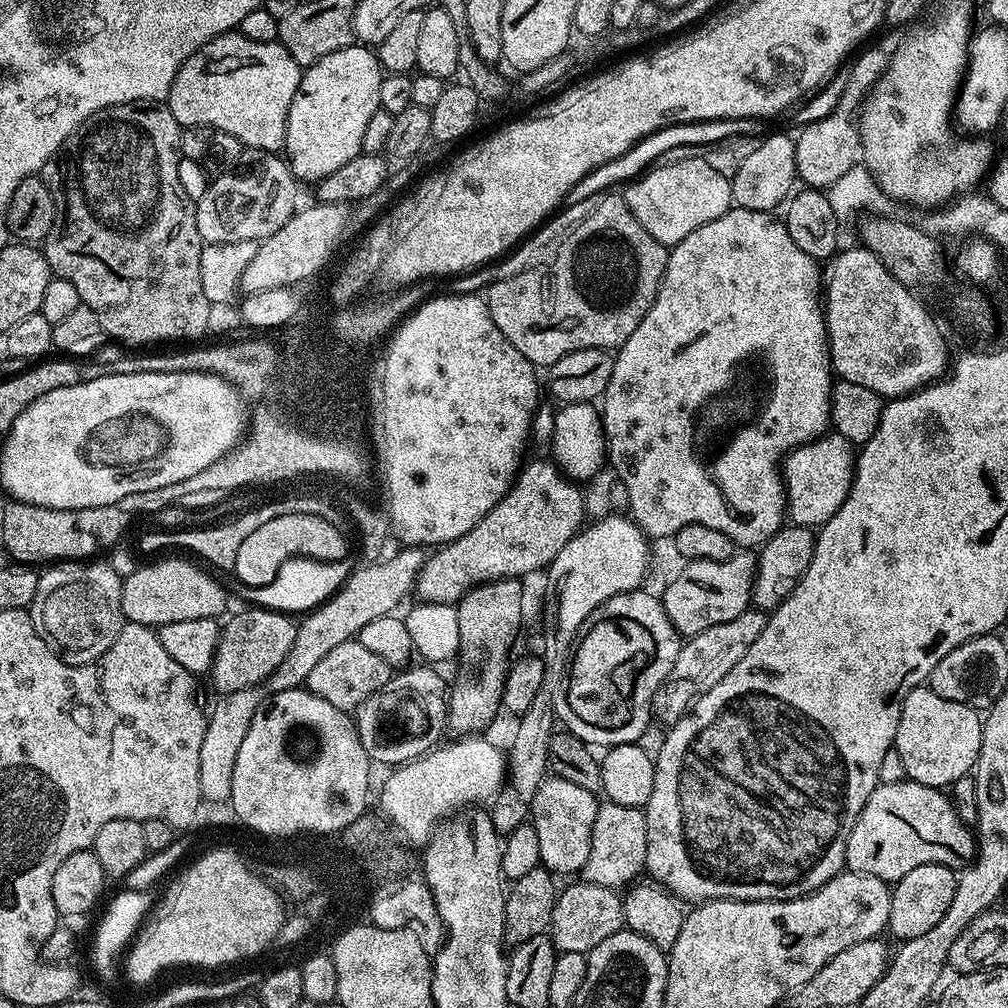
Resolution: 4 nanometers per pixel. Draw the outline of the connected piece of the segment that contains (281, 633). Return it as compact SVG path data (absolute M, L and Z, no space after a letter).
M257 606L249 607L248 610L234 617L228 625L225 623L220 633L210 669L210 677L220 694L263 685L268 676L274 674L278 666L282 666L294 646L298 624L291 615Z

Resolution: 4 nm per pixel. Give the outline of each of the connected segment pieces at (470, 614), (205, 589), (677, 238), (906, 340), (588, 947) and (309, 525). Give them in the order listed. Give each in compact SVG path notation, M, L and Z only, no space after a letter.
M519 579L487 580L484 584L477 584L455 605L454 623L460 631L458 641L458 661L460 660L460 677L456 685L451 685L448 692L448 723L446 725L453 737L471 736L483 733L484 727L501 711L502 690L504 678L508 674L510 659L508 651L516 640L516 631L520 628L520 615L524 612L524 588Z
M160 560L157 564L144 564L123 577L122 610L129 624L147 624L159 626L170 622L186 622L190 618L216 618L224 608L226 591L208 573L204 573L187 560Z
M700 154L688 156L685 160L672 160L669 164L663 164L633 179L624 189L629 188L623 189L622 195L630 214L634 214L638 222L642 222L642 230L646 230L646 234L650 234L650 238L654 238L659 244L671 246L682 242L686 234L694 234L698 226L706 226L706 222L714 222L714 218L722 218L722 214L726 214L729 208L733 207L732 182L729 177L718 174L718 170L713 170L710 162L706 162Z
M855 246L837 251L822 276L822 307L833 373L874 390L882 398L906 396L941 379L950 364L948 348L935 318L916 296L870 249Z
M579 883L572 884L569 888L561 887L556 898L550 939L557 953L590 953L594 946L598 946L598 942L606 942L610 934L624 928L624 901L621 893L606 885Z
M283 512L278 514L278 518L270 518L270 522L258 526L258 530L252 531L243 540L238 549L234 576L246 587L262 587L275 580L279 568L287 560L296 557L323 561L343 560L349 555L348 540L344 534L318 514Z

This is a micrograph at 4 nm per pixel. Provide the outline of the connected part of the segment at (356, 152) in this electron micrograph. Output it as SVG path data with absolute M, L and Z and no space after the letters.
M354 42L349 48L343 48L334 54L326 54L326 58L303 69L300 85L290 106L283 147L288 166L297 181L318 182L326 178L326 174L334 174L334 170L339 170L341 166L346 166L346 162L361 155L362 137L366 126L373 114L380 109L378 90L381 75L379 55L371 47L359 42Z

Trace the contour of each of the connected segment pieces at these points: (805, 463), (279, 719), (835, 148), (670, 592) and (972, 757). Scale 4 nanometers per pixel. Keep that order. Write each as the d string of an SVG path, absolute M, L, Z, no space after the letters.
M834 430L808 444L791 449L782 460L782 483L786 516L801 528L815 529L828 521L848 497L852 474L856 471L854 446Z
M307 687L287 688L281 692L265 695L258 706L254 718L250 722L250 730L246 730L246 738L242 746L238 746L238 758L234 761L234 786L230 807L236 811L235 819L244 828L253 832L261 832L264 836L296 836L299 832L326 832L333 834L343 831L360 816L365 815L368 804L368 768L370 761L366 750L362 750L362 742L356 733L353 717L347 712L338 710L338 706L330 706L326 698L318 698L318 694L308 691Z
M867 48L859 53L861 56L856 61L855 59L851 61L853 64L852 68L847 69L848 81L845 90L842 91L842 96L834 110L820 121L803 125L798 131L800 133L795 133L796 175L801 185L827 190L861 159L858 109L863 105L872 87L876 85L880 75L888 68L890 59L889 49Z
M738 550L722 562L690 560L683 565L684 569L662 591L666 614L681 637L697 636L702 630L710 630L710 626L730 622L730 618L738 618L738 614L749 611L756 558L755 551Z
M921 686L910 690L900 705L900 721L896 731L894 751L902 758L904 775L909 780L922 786L947 789L958 778L969 775L976 766L978 750L982 746L982 716L977 709L962 702L950 702L950 698L942 698L942 694L934 694L934 690Z

